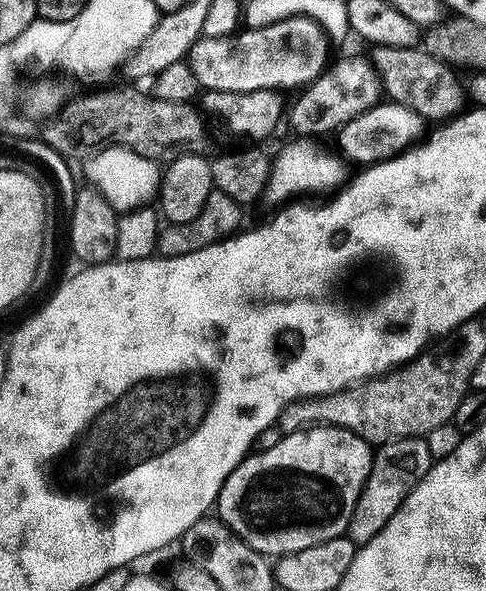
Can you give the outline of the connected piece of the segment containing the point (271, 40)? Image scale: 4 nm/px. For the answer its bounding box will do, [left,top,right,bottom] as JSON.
[186,16,329,93]

